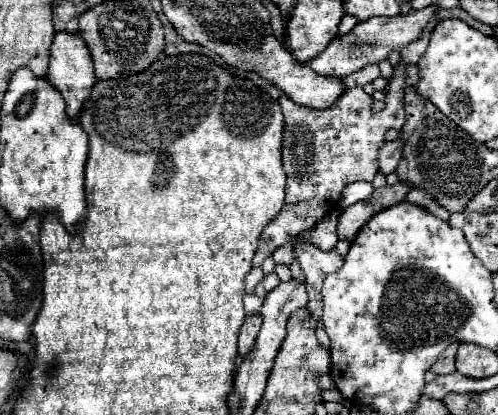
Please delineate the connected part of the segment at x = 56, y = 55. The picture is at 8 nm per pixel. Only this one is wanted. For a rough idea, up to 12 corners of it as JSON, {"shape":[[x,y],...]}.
{"shape":[[58,31],[48,81],[76,119],[96,81],[78,33]]}

